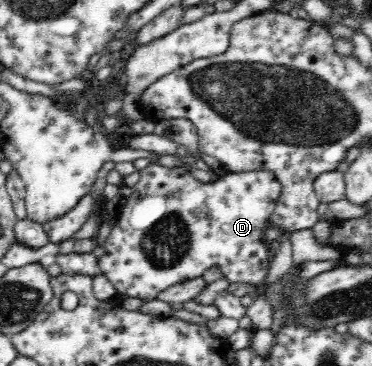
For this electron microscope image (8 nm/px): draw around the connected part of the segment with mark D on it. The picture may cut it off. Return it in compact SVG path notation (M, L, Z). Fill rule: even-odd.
M150 163L140 171L140 179L132 189L133 193L131 193L131 196L125 201L115 222L115 227L112 228L111 234L104 243L105 253L103 253L99 260L102 275L107 277L107 280L113 284L113 288L117 290L119 295L122 294L126 295L127 298L139 298L143 300L143 302L150 302L155 300L159 293L162 293L165 289L169 289L172 285L178 284L179 282L196 279L211 267L218 267L222 270L223 277L229 280L230 283L250 283L251 285L260 287L266 281L270 269L270 245L264 237L264 231L271 226L269 217L275 209L282 190L279 180L272 171L259 169L245 172L225 172L223 175L220 174L216 176L213 181L204 183L193 178L190 170L181 166L169 168L167 166Z

